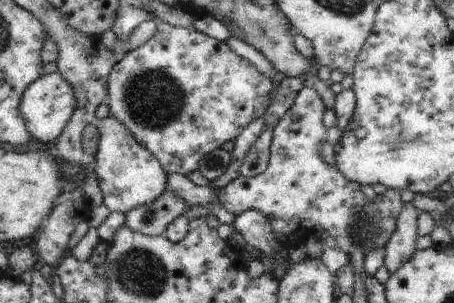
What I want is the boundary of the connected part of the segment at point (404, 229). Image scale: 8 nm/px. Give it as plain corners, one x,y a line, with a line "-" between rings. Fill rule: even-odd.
415,202
403,203
395,219
395,229
382,247
383,265
390,274
408,261
416,250
416,210

